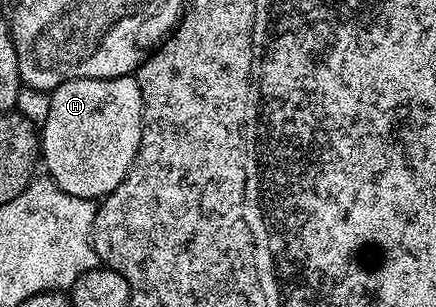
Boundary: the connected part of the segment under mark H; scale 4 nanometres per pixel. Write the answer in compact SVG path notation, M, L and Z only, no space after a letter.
M136 76L77 77L50 92L48 115L41 127L42 160L50 179L62 191L91 200L103 199L128 175L142 143L145 101Z

